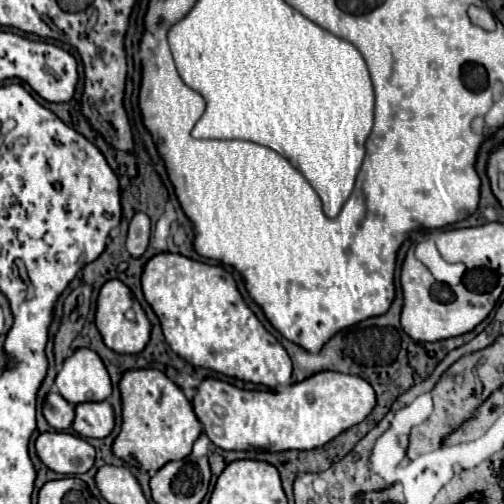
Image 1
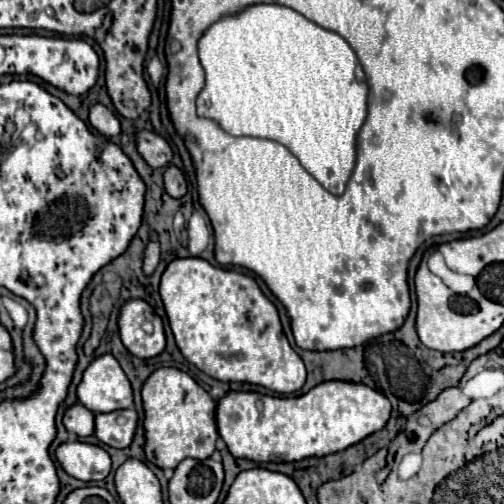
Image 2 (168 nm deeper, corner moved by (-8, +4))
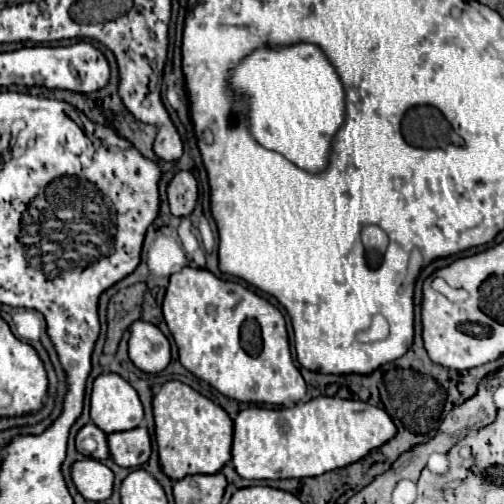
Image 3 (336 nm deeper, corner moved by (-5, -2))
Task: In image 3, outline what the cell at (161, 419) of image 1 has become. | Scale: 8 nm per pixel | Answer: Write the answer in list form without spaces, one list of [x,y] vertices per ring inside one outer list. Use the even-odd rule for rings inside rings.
[[[179,380],[165,382],[153,396],[153,418],[161,470],[171,480],[181,480],[187,474],[215,474],[231,460],[231,418],[191,386]]]

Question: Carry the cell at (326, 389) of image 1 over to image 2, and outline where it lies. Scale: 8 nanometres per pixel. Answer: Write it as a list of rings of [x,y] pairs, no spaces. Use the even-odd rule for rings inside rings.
[[[322,382],[300,396],[268,396],[258,392],[230,392],[216,410],[218,432],[234,458],[266,462],[296,462],[342,452],[366,436],[382,430],[390,418],[388,398],[366,384]]]

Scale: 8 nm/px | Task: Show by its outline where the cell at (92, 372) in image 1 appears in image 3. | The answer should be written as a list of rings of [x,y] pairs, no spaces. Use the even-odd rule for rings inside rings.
[[[99,374],[91,390],[91,420],[103,432],[131,430],[143,420],[143,406],[137,392],[119,374]]]

